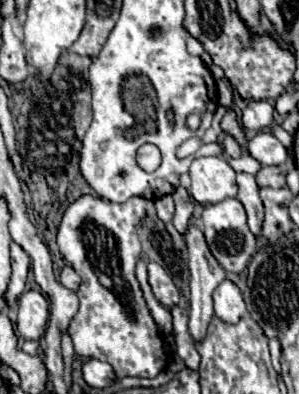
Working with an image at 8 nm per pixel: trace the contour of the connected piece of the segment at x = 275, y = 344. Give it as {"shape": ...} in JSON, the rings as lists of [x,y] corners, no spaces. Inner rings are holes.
{"shape":[[[272,338],[269,340],[269,350],[271,354],[271,361],[273,364],[273,368],[275,368],[277,373],[281,373],[281,346],[280,342],[277,338]]]}

